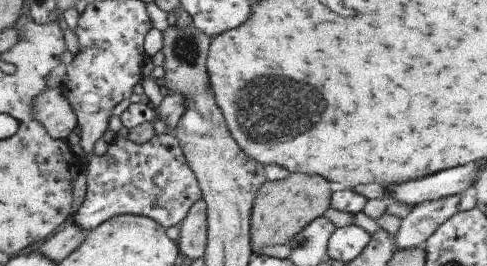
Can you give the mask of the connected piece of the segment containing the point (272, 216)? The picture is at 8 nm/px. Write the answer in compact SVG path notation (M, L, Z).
M291 173L284 180L269 182L261 186L252 209L252 246L288 244L315 220L323 217L332 207L332 183L322 175Z

